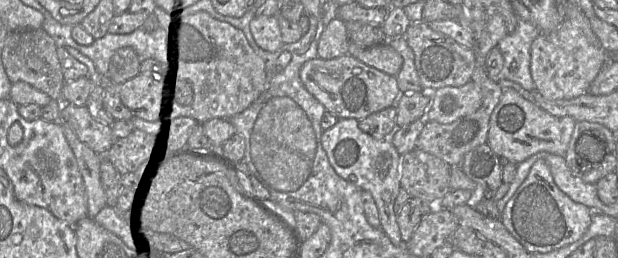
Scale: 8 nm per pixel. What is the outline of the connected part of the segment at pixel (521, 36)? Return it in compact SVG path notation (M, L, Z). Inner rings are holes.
M518 20L515 31L504 37L498 44L504 58L499 80L507 79L529 92L535 91L530 72L531 44L539 34L540 31L535 25Z

